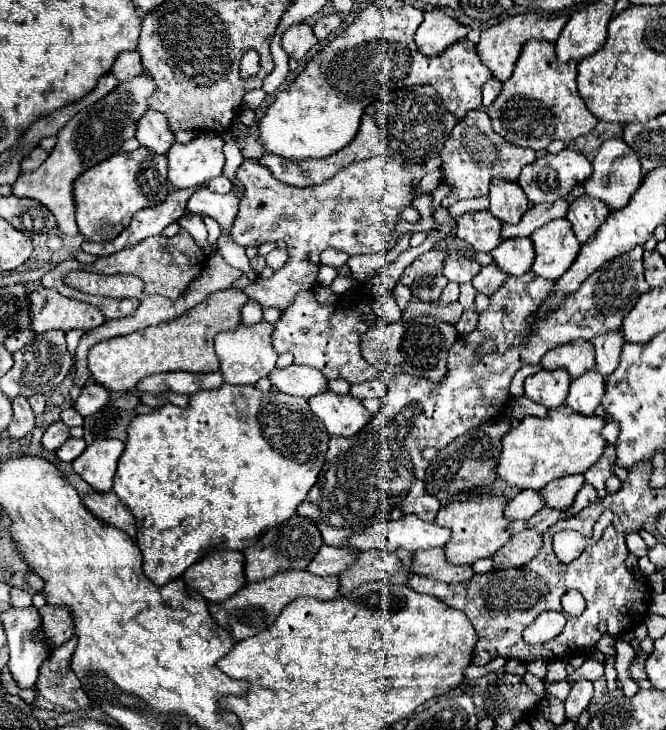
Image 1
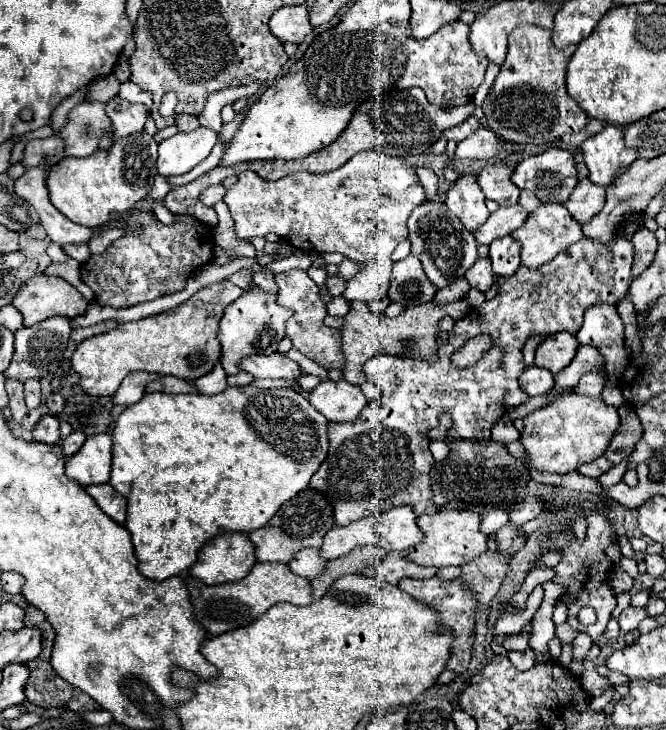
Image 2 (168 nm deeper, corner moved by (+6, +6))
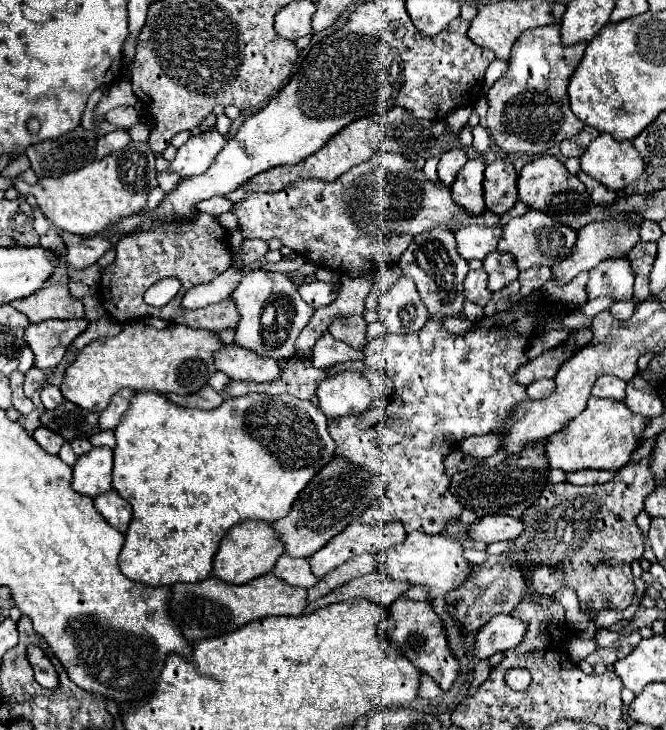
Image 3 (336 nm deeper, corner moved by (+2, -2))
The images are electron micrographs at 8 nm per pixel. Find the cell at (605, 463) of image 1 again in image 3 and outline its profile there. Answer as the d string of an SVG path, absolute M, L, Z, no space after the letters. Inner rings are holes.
M582 469L566 475L568 483L574 485L594 485L594 483L606 483L606 479L612 479L612 471L592 471L592 469Z

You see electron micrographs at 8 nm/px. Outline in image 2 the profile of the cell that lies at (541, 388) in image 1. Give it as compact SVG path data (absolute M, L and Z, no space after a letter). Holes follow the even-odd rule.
M526 367L520 375L520 387L528 397L544 395L554 387L554 375L542 367Z

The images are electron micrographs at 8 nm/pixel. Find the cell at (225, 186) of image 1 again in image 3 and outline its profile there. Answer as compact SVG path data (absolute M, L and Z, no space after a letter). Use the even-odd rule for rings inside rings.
M212 197L212 199L208 199L208 201L204 201L204 203L200 203L200 211L204 211L204 213L210 213L210 215L222 215L222 213L226 213L226 211L232 211L232 207L234 207L234 203L232 201L228 201L226 197Z

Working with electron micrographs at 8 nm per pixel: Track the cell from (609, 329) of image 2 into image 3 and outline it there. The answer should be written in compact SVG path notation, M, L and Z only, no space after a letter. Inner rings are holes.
M616 301L610 309L610 313L614 317L624 317L624 319L630 319L632 313L636 311L636 303L634 301Z

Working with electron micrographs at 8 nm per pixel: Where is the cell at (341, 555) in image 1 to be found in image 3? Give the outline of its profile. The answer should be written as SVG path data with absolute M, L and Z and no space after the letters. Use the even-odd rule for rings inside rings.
M282 555L272 573L278 577L278 579L284 579L288 585L294 585L294 587L312 587L318 583L318 579L312 575L310 571L310 565L308 565L308 559L294 559L294 557L288 557L288 555Z

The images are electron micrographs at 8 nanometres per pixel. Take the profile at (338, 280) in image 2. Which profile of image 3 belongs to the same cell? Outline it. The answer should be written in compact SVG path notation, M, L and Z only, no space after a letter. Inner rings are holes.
M252 269L240 279L238 287L232 293L232 299L242 315L240 323L236 325L234 343L240 343L242 347L248 347L250 351L272 359L290 359L294 355L294 341L306 327L306 321L310 321L310 317L314 315L314 309L304 303L298 293L298 285L286 273ZM268 307L270 311L274 311L274 319L266 323L264 313L268 311Z

